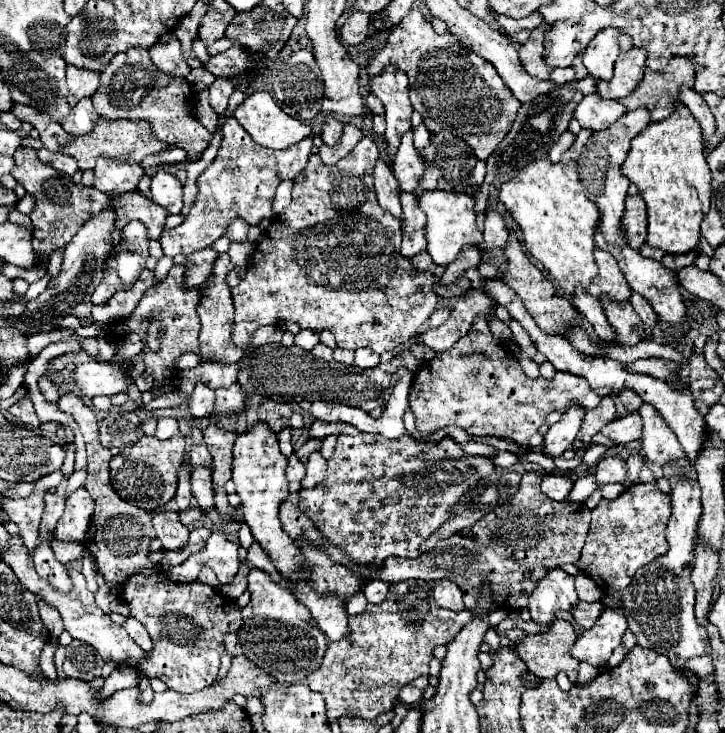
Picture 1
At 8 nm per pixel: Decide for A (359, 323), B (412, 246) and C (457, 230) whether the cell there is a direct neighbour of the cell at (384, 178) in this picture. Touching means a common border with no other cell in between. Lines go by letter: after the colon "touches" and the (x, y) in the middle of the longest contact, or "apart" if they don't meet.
A: touches (376, 194)
B: touches (401, 208)
C: apart

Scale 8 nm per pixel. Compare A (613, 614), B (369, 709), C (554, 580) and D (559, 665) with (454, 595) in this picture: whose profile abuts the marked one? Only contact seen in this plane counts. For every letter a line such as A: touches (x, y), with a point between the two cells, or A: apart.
A: apart
B: touches (441, 606)
C: apart
D: apart

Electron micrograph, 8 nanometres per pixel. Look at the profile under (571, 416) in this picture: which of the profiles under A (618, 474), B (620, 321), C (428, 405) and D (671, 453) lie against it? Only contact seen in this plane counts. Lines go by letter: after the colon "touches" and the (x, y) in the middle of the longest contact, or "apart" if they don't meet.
A: apart
B: apart
C: touches (577, 403)
D: apart

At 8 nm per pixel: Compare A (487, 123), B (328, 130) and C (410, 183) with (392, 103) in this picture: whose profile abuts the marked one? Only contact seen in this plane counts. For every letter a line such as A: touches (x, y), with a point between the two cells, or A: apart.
A: touches (405, 75)
B: apart
C: touches (398, 146)

